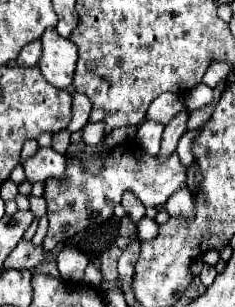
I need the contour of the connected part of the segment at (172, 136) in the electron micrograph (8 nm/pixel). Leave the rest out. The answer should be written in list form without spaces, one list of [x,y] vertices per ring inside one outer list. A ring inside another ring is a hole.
[[[184,110],[182,114],[178,114],[178,118],[174,118],[174,122],[170,122],[170,124],[164,128],[162,146],[160,146],[160,152],[156,154],[156,158],[158,158],[160,162],[164,162],[164,160],[176,150],[180,136],[186,132],[186,120],[188,120],[188,110]]]

